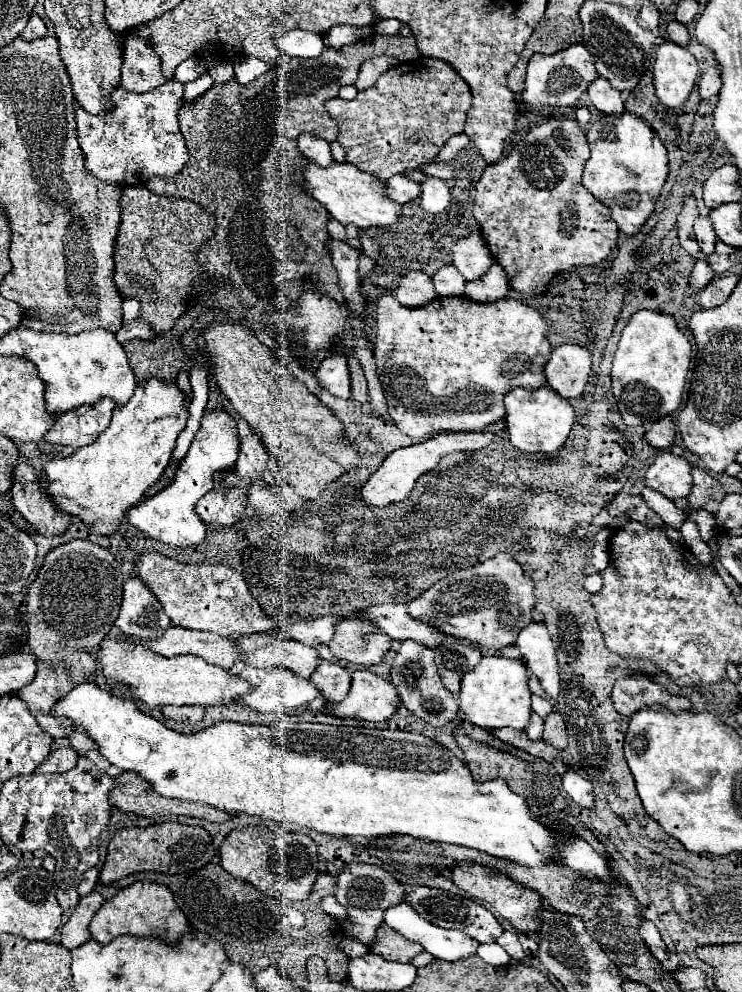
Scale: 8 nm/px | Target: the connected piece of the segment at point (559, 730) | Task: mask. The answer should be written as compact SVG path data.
M550 713L546 719L544 719L544 735L542 739L550 745L554 745L558 751L566 749L568 745L568 737L566 737L566 725L564 725L564 719L560 713Z

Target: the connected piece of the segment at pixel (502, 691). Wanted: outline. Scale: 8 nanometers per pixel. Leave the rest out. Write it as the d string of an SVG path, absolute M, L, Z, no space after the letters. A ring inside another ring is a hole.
M484 655L480 663L462 677L458 707L468 715L468 719L482 729L512 727L526 729L530 721L530 689L526 667L518 659L506 659L502 655Z

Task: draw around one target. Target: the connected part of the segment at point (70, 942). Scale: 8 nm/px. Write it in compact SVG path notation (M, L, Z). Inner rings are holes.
M92 891L90 895L80 899L78 907L68 917L68 921L64 923L62 933L60 933L60 943L66 949L76 949L76 947L80 947L82 943L86 943L90 939L88 923L92 921L92 917L96 915L96 911L100 909L102 903L104 903L104 897L98 891Z

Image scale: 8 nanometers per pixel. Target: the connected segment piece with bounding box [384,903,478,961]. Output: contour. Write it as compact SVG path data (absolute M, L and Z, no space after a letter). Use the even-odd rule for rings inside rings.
M398 903L384 913L384 921L404 935L406 939L420 943L424 951L444 961L458 961L476 953L478 943L456 929L442 929L422 919L408 903Z

